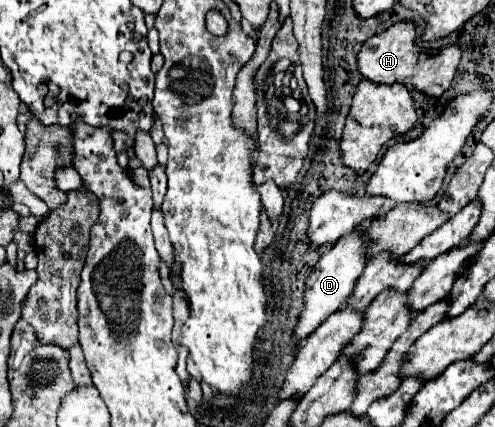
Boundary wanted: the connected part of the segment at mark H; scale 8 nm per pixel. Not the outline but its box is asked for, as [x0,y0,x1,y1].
[359,20,461,98]

